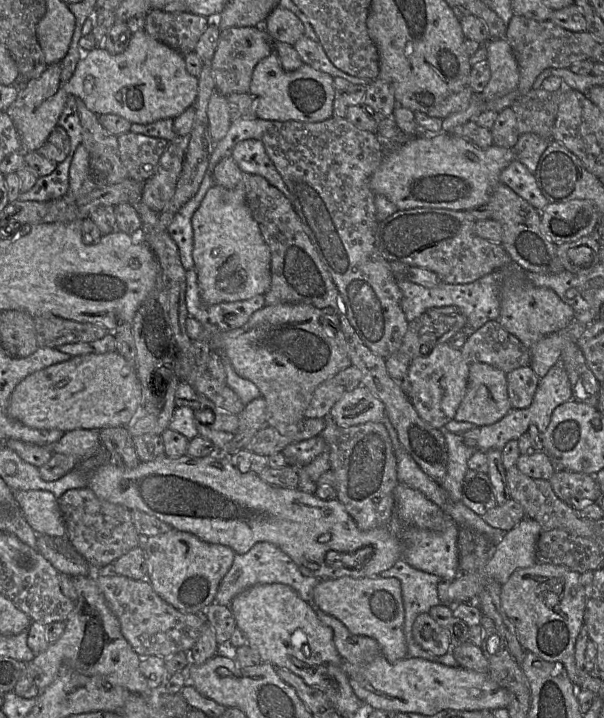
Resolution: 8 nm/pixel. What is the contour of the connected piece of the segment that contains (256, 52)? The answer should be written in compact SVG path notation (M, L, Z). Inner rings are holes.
M262 25L229 27L220 30L218 45L211 62L216 91L225 96L233 93L249 94L254 68L270 54L271 49L263 36Z

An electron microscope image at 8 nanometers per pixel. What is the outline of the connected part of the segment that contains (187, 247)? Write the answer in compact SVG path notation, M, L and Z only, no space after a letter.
M193 196L175 214L167 230L177 244L181 264L185 270L195 269L193 261L193 228L191 219L203 196Z

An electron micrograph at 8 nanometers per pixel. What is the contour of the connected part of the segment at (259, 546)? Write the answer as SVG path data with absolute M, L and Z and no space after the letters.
M257 542L246 553L235 554L230 569L219 583L213 602L229 606L235 596L252 586L281 583L290 586L304 601L312 603L313 589L320 580L322 579L304 576L295 562L276 545L270 542Z

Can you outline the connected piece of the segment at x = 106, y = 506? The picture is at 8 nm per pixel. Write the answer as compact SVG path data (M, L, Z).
M88 487L68 490L59 498L59 504L68 540L95 570L104 570L141 544L141 535L135 528L131 511L100 499Z

